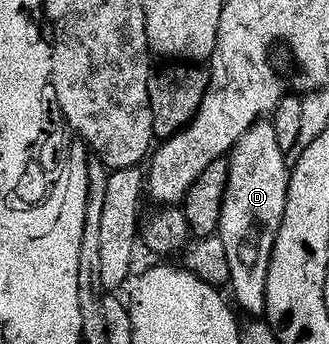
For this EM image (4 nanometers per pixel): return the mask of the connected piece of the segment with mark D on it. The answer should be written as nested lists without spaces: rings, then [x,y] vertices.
[[[259,121],[252,125],[252,129],[248,129],[248,133],[244,133],[244,137],[240,137],[240,141],[234,146],[234,150],[230,152],[228,156],[228,162],[230,165],[230,172],[228,173],[228,185],[226,186],[226,196],[222,202],[222,216],[218,222],[218,229],[216,235],[223,239],[225,252],[228,255],[228,264],[231,269],[231,279],[229,283],[229,290],[234,290],[233,302],[237,304],[239,308],[243,307],[244,310],[250,314],[250,317],[262,317],[266,314],[266,286],[268,285],[268,269],[270,268],[270,258],[274,252],[274,246],[276,245],[276,237],[278,231],[282,228],[282,222],[284,221],[284,213],[286,212],[286,198],[288,197],[288,189],[290,188],[290,171],[288,170],[288,163],[286,167],[286,159],[288,159],[287,152],[280,149],[280,145],[276,142],[276,129],[273,122]]]

